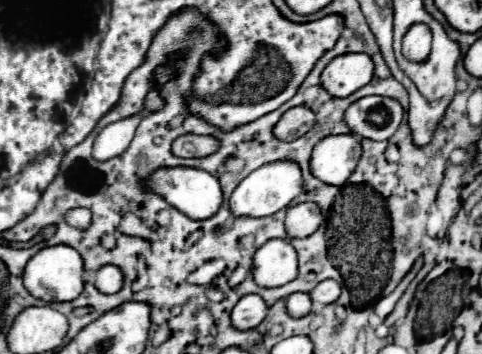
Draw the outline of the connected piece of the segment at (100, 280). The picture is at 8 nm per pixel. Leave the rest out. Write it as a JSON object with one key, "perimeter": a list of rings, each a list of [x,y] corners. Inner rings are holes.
{"perimeter":[[[102,266],[96,272],[94,284],[102,294],[116,294],[122,288],[122,282],[124,282],[124,276],[118,266]]]}

